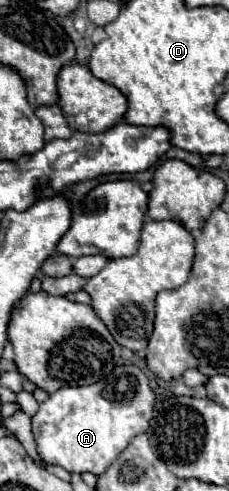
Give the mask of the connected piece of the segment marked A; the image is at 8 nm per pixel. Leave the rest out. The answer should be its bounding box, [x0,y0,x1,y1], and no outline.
[32,366,154,474]

